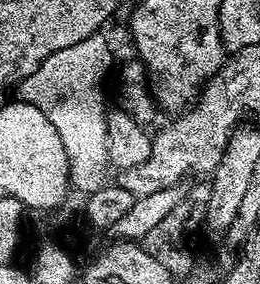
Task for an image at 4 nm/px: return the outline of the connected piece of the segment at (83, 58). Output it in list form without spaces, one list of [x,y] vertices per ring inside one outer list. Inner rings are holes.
[[[102,32],[73,43],[73,47],[61,47],[49,55],[17,86],[18,100],[29,103],[53,123],[61,143],[65,143],[67,157],[71,160],[70,188],[82,195],[97,191],[108,180],[109,162],[106,151],[106,123],[109,105],[103,102],[103,89],[99,84],[111,69],[111,45]]]

